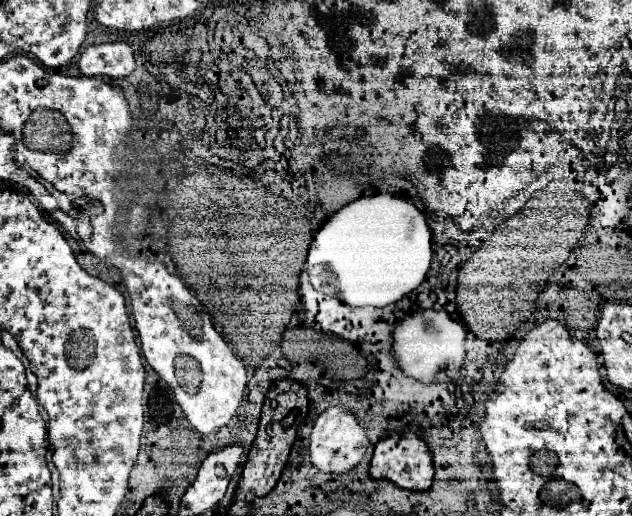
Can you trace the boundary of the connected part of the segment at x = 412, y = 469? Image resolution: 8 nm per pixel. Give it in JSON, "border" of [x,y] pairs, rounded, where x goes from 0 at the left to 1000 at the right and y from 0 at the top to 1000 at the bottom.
{"border":[[[642,837],[636,845],[617,845],[595,860],[592,884],[585,895],[585,926],[589,930],[614,930],[636,950],[668,953],[684,942],[684,922],[687,922],[684,880],[677,876],[677,864],[671,860],[671,853],[661,841]]]}

